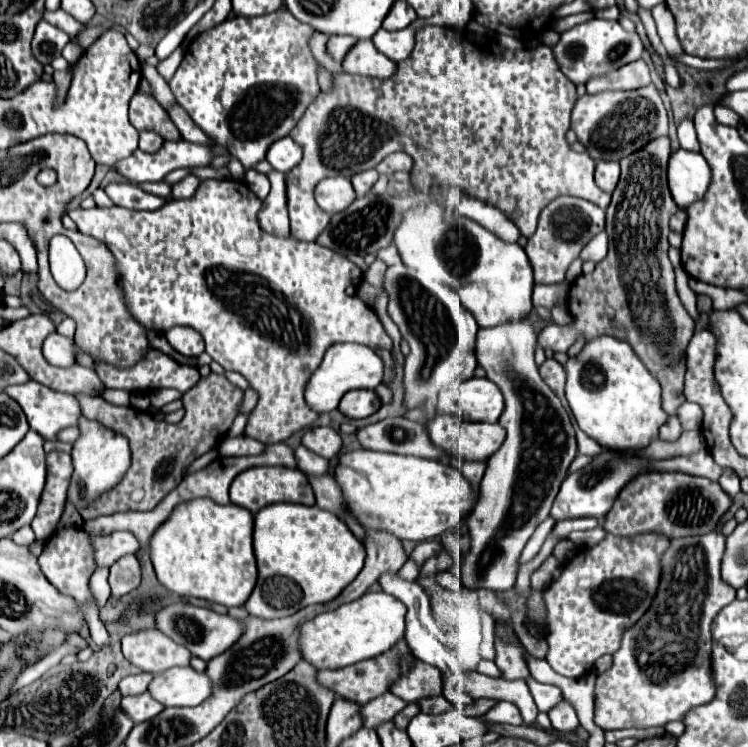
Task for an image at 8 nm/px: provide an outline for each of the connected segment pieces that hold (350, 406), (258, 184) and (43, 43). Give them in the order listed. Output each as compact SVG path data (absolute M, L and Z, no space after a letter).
M350 390L350 394L344 394L338 408L348 418L366 418L380 406L382 402L374 390Z
M248 170L246 182L250 184L250 190L252 190L260 200L264 200L264 198L268 196L268 192L270 192L270 182L268 182L268 178L266 178L264 174L260 174L260 172L256 172L256 170Z
M40 20L36 26L36 32L34 32L34 38L32 38L32 54L38 62L50 64L54 58L60 56L62 48L68 42L70 42L70 38L62 30Z

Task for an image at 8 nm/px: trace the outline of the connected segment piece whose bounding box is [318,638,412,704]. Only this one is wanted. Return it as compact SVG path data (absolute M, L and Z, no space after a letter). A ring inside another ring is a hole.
M398 640L392 650L386 650L384 654L380 656L374 656L366 662L358 662L354 666L346 666L346 670L320 670L318 672L318 682L322 682L326 688L334 690L338 696L346 698L346 700L352 700L352 702L358 702L358 704L366 704L382 694L386 694L392 686L392 682L406 674L408 670L408 656L412 656L412 650L408 648L406 640Z

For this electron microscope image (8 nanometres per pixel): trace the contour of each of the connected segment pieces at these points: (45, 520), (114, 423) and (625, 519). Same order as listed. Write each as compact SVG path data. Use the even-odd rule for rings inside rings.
M50 452L46 456L46 486L42 492L42 502L38 504L32 528L36 538L48 538L56 532L60 516L64 512L66 490L72 476L72 458L64 452Z
M210 372L206 378L200 378L196 386L192 386L188 392L182 394L184 404L184 418L178 424L166 424L156 422L150 412L136 410L136 408L122 408L108 404L102 396L88 396L88 394L76 394L74 396L80 402L82 414L90 420L96 420L120 434L124 434L130 440L130 468L126 470L126 476L108 492L100 494L92 504L80 510L84 520L98 518L104 514L114 512L128 512L128 510L152 510L178 482L184 478L184 472L188 466L202 454L206 454L212 446L216 446L226 432L230 430L238 404L242 400L242 390L228 382L226 376Z
M646 472L634 476L614 500L614 506L604 516L602 528L616 536L634 536L644 532L658 532L670 538L698 536L718 528L722 514L732 500L718 482L708 478L688 476L682 472Z

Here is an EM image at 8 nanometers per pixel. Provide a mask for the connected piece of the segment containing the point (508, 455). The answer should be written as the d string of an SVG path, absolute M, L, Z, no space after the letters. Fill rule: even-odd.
M532 314L516 324L482 328L476 340L478 364L486 370L486 378L500 388L506 402L498 420L506 430L506 440L486 462L480 500L468 516L472 540L486 540L486 574L478 566L478 588L496 592L514 588L518 556L536 526L548 518L568 466L578 454L570 418L558 396L542 382L534 362L536 336L532 322L536 320L538 316Z

